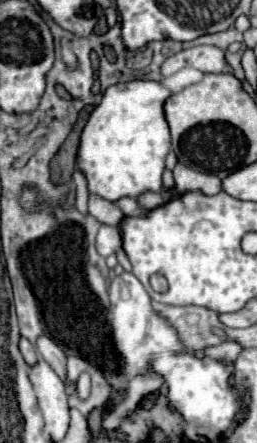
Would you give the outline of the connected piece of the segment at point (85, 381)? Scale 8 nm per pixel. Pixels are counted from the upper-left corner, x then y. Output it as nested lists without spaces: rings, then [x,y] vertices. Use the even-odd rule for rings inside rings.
[[[81,374],[79,380],[77,380],[77,398],[79,400],[87,400],[89,396],[89,388],[91,388],[91,382],[89,382],[89,374]]]

